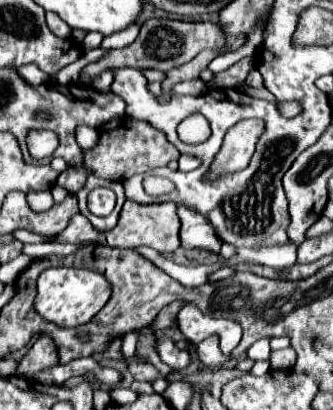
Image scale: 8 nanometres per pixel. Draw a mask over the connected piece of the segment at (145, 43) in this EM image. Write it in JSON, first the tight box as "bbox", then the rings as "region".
{"bbox":[79,18,225,86],"region":[[[153,18],[147,20],[141,26],[141,32],[137,36],[137,40],[123,50],[111,50],[105,58],[101,58],[99,62],[91,62],[87,64],[81,74],[79,74],[79,82],[83,86],[91,86],[93,78],[97,78],[101,72],[105,72],[107,68],[121,68],[121,66],[131,66],[131,68],[139,68],[139,70],[161,70],[161,72],[169,72],[171,68],[177,68],[189,60],[193,60],[201,50],[217,50],[225,46],[225,36],[219,32],[217,24],[213,22],[183,22],[183,20],[163,20],[163,18]]]}

